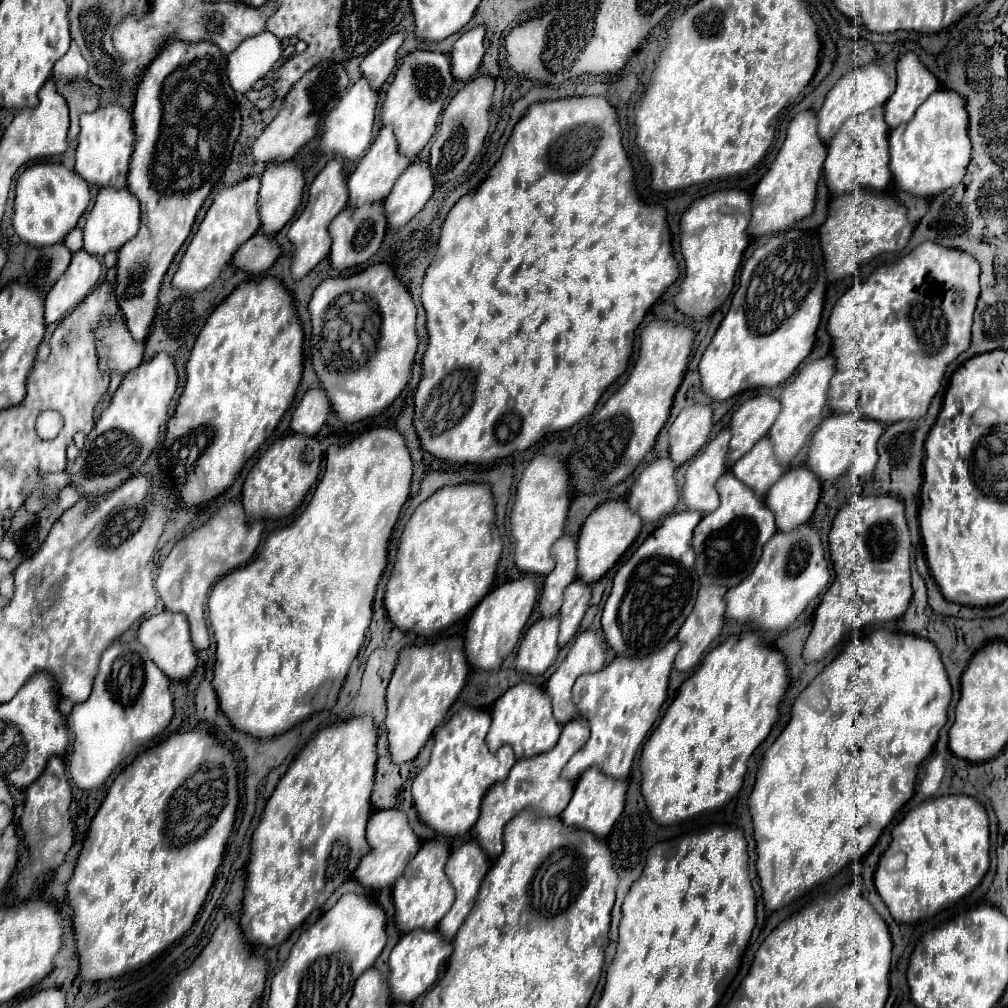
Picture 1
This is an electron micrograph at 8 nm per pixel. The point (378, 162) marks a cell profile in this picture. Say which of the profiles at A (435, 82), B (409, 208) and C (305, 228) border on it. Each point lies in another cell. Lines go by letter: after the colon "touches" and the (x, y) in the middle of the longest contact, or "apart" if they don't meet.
A: touches (397, 142)
B: touches (397, 178)
C: touches (347, 188)

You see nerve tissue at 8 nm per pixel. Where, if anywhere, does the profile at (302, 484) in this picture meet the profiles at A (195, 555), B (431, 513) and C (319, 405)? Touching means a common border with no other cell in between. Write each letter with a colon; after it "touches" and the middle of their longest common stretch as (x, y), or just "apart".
A: touches (244, 511)
B: apart
C: touches (302, 434)

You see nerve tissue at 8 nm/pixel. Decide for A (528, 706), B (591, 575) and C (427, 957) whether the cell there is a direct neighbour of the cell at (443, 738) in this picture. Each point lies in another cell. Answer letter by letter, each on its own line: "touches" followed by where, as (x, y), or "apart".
A: touches (502, 745)
B: apart
C: apart

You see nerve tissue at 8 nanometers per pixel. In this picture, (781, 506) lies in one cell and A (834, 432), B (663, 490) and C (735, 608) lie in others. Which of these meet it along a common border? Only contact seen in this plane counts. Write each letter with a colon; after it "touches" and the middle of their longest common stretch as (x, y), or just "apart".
A: touches (815, 473)
B: apart
C: touches (793, 528)

